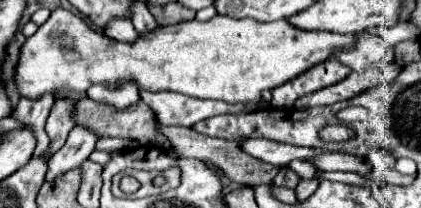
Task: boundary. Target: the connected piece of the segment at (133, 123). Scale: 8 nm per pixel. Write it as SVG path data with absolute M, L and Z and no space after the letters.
M83 97L83 99L79 99L79 103L75 103L73 121L75 121L75 125L79 125L79 127L87 127L87 129L99 133L99 137L135 139L135 141L139 141L141 145L157 145L157 141L159 141L159 147L161 147L161 149L167 149L167 147L169 147L169 141L155 131L155 115L153 115L151 107L149 107L147 103L143 103L143 101L135 103L135 105L129 107L129 109L115 111L115 109L111 109L111 107L107 107L107 105L93 103L89 97Z

